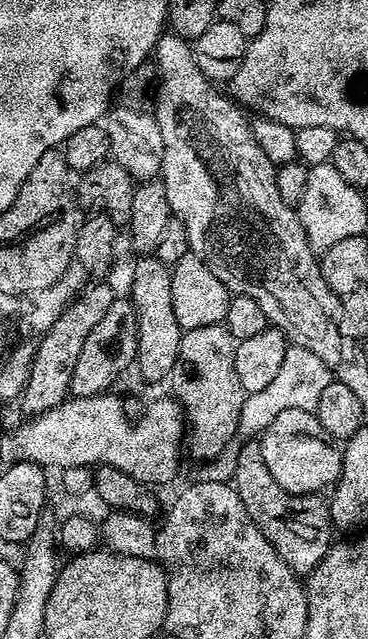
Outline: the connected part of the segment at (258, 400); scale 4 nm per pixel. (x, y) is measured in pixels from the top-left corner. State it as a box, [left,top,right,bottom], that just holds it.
[238,345,333,439]

